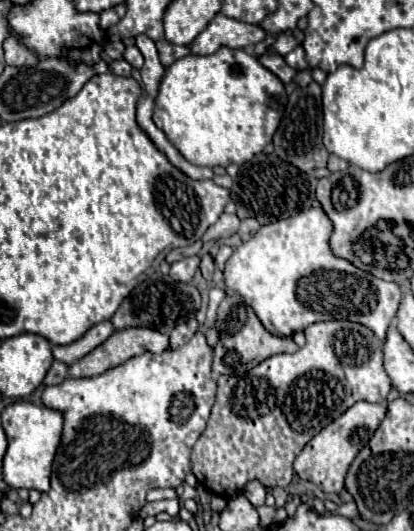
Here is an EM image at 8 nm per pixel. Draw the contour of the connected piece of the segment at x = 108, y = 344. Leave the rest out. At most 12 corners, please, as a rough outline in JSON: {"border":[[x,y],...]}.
{"border":[[147,327],[115,331],[69,365],[95,377],[145,351],[163,353],[169,337]]}

